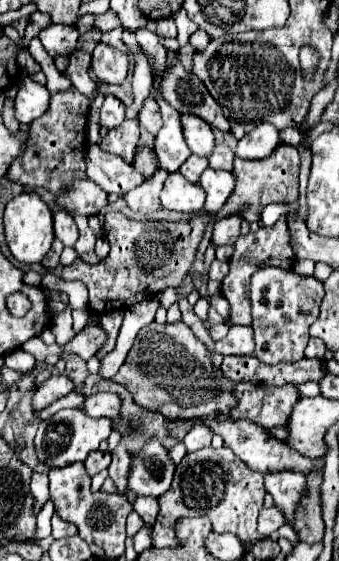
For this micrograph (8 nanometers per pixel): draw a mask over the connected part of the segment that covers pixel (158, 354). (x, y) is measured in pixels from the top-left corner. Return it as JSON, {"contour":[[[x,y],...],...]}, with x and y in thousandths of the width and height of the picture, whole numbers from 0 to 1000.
{"contour":[[[448,574],[425,581],[383,620],[372,645],[330,670],[330,681],[360,684],[407,724],[466,731],[507,749],[608,745],[631,738],[673,742],[702,720],[690,706],[696,681],[625,652],[619,627],[543,574]]]}

